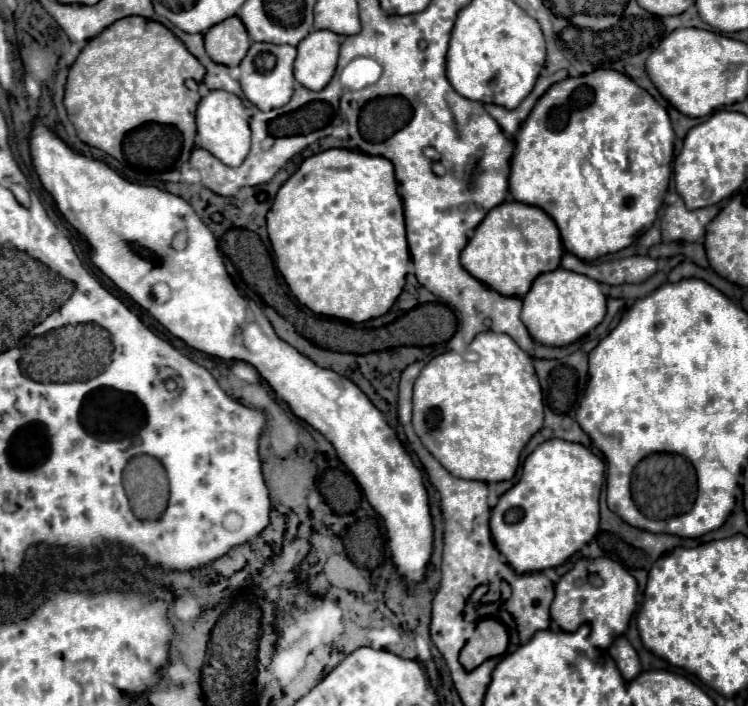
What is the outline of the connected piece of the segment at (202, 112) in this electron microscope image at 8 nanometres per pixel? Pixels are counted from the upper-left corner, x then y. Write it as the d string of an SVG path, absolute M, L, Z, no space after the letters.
M212 90L208 96L204 96L196 110L196 146L208 150L212 156L216 156L226 166L240 166L244 158L250 152L250 126L248 126L248 114L240 102L238 96L228 94L224 90Z

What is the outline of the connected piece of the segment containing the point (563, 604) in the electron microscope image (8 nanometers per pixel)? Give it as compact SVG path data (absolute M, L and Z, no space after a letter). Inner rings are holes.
M602 556L602 558L596 558L596 560L581 558L575 563L573 568L570 568L570 570L568 570L568 572L566 572L566 574L564 574L560 580L558 580L558 584L556 584L556 596L554 596L554 600L552 600L552 606L550 606L550 614L552 614L552 620L554 620L554 622L556 622L556 624L558 624L562 630L566 630L566 632L574 632L574 630L576 630L580 624L584 624L584 622L586 622L586 624L590 624L590 628L592 628L592 632L590 632L590 642L592 642L596 648L602 648L602 650L604 650L606 646L610 646L610 644L612 644L612 640L614 640L614 638L622 636L622 634L624 634L624 630L628 628L628 622L630 622L632 615L637 611L636 608L638 607L638 603L636 601L637 590L638 584L636 582L636 578L634 578L634 576L628 572L627 568L624 568L620 562L616 562L616 560L612 559L612 557ZM589 574L590 582L598 580L598 576L600 576L600 578L602 578L602 586L593 586L589 582Z

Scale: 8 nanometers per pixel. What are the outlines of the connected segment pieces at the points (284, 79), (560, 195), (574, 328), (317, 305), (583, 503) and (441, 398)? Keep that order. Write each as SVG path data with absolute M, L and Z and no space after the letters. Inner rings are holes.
M254 42L240 62L240 86L244 96L256 104L262 112L268 112L272 108L284 106L294 92L294 74L292 74L292 64L296 58L296 48L294 46L278 46L278 44L268 44L268 42Z
M600 68L556 82L536 102L516 136L510 194L518 202L540 206L556 222L568 252L580 260L596 260L630 246L642 228L654 224L670 182L672 158L674 130L668 112L626 74ZM620 180L630 180L630 200Z
M556 268L548 274L540 274L532 284L530 292L524 296L522 322L532 334L534 340L546 346L568 346L578 338L594 330L606 314L606 296L600 288L600 282L576 274L572 270Z
M330 148L330 150L318 152L306 158L300 164L300 168L278 190L274 204L266 215L266 227L274 256L276 256L276 266L280 274L284 276L290 292L298 298L300 304L304 304L317 315L332 316L332 318L350 320L350 322L366 322L386 314L403 292L403 288L412 288L416 284L422 286L415 276L414 260L412 260L408 242L406 242L404 210L402 210L402 200L398 196L398 182L394 178L394 168L392 168L392 162L382 156L370 156L364 152L354 152L354 150L344 150L344 148Z
M558 438L542 442L524 460L520 482L492 510L494 544L518 574L560 566L596 536L602 484L604 462L586 446Z
M482 332L478 334L468 346L464 352L444 352L436 358L432 358L424 370L420 372L418 380L413 387L413 401L412 401L412 425L418 438L422 440L422 444L426 446L426 450L456 478L464 478L464 480L482 480L482 482L500 482L500 480L510 480L514 474L516 474L516 468L520 464L520 452L522 448L528 444L528 440L540 430L543 426L544 419L544 409L545 401L542 393L542 388L540 388L540 382L538 382L538 376L534 372L534 366L532 366L532 358L520 350L520 346L508 338L508 334L496 334L496 332ZM436 412L438 420L432 422L430 420L430 414Z

